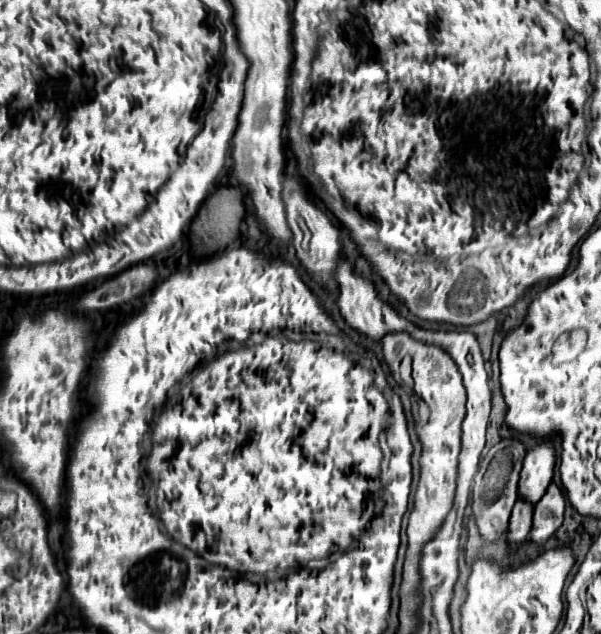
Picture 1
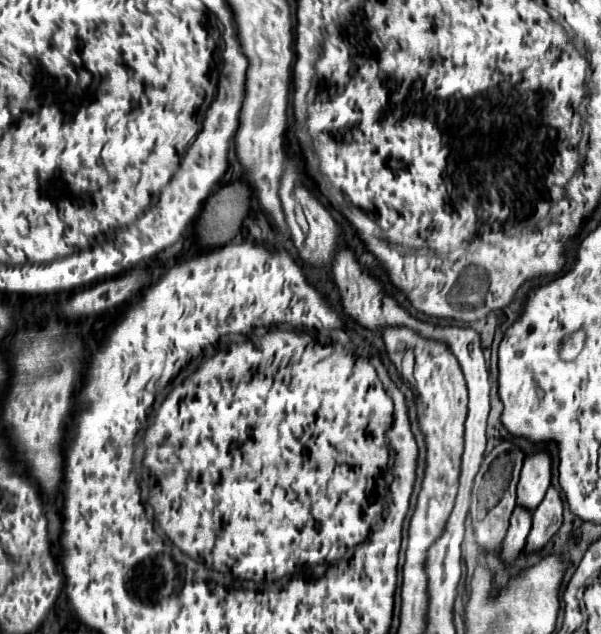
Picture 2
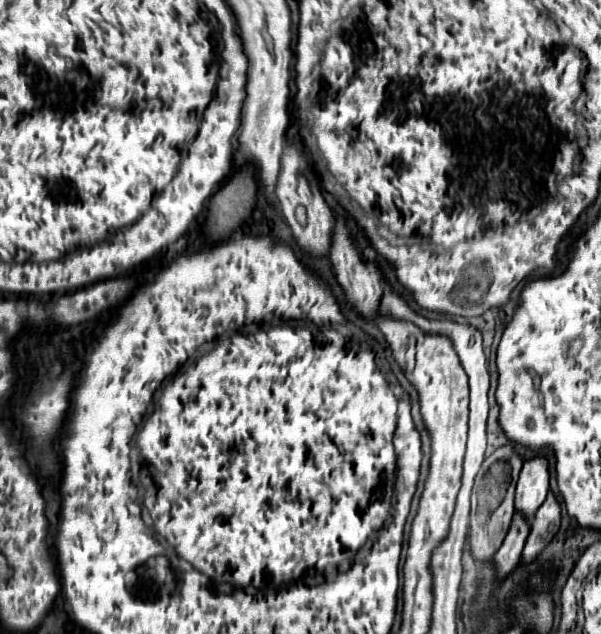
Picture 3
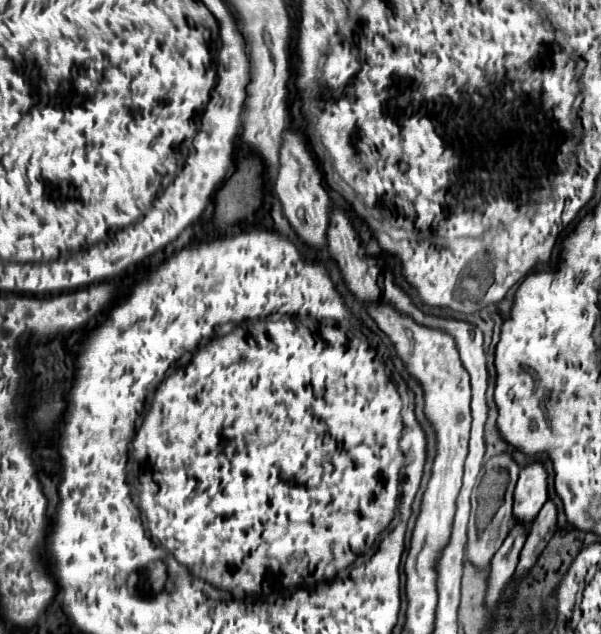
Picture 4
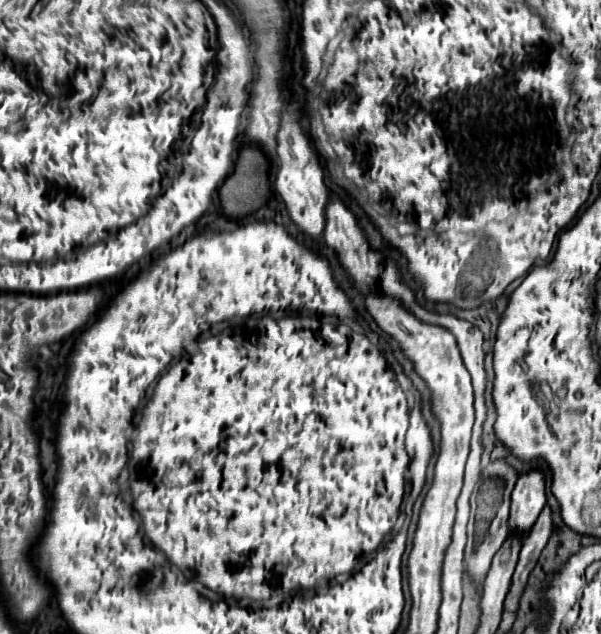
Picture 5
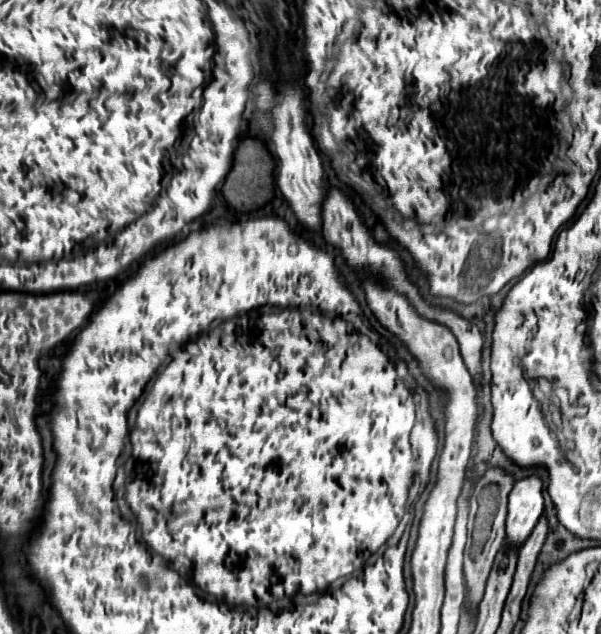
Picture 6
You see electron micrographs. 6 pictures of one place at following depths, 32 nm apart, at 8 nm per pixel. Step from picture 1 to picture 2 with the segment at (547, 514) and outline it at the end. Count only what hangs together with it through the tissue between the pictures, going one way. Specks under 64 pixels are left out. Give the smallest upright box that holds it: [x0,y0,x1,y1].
[524,488,562,556]

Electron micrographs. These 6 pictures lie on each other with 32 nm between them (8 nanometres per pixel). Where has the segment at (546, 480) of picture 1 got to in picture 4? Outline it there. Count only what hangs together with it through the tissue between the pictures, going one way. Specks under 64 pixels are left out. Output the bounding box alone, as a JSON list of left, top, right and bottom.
[512,464,548,526]

